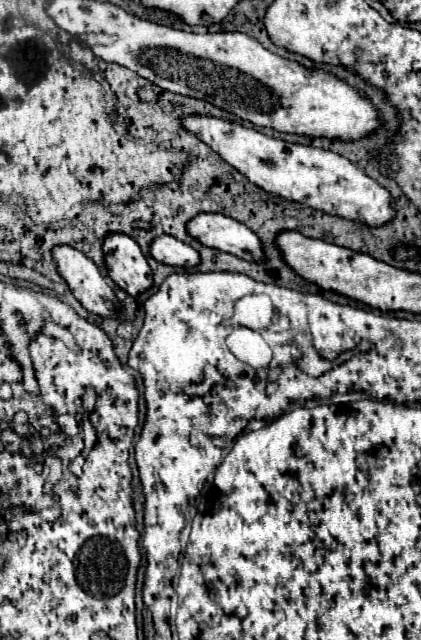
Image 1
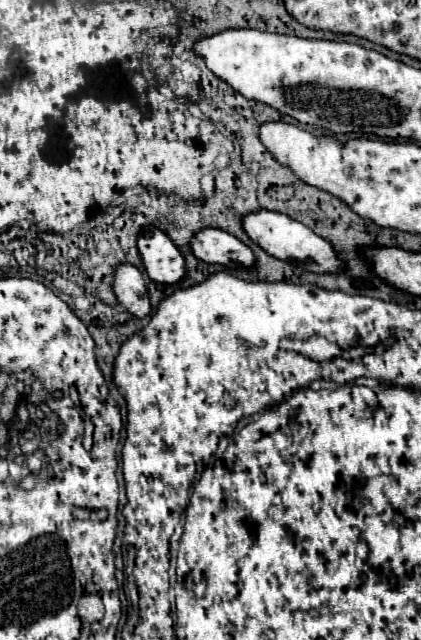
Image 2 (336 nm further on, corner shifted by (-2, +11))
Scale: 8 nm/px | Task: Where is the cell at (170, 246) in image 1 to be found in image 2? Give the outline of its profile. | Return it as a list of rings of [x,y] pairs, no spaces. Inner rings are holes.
[[[218,228],[200,230],[190,246],[194,256],[208,264],[222,264],[228,268],[238,264],[242,264],[242,268],[252,268],[256,264],[254,252],[244,242]]]

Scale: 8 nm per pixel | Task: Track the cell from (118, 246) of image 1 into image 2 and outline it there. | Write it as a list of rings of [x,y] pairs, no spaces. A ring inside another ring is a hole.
[[[154,226],[142,228],[138,250],[148,276],[160,284],[176,284],[186,276],[186,264],[174,242]]]

